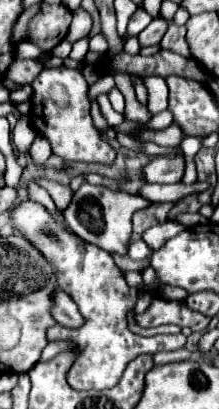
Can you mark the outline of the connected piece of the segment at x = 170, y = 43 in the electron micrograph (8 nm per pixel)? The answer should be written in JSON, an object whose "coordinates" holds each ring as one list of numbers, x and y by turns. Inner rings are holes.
{"coordinates":[[169,22,169,30,167,30,167,34,163,36,163,40,161,40,161,48,173,50,173,52,189,58,191,52,189,52,187,42,185,42,185,28,183,28,183,26,175,26,173,22]]}

